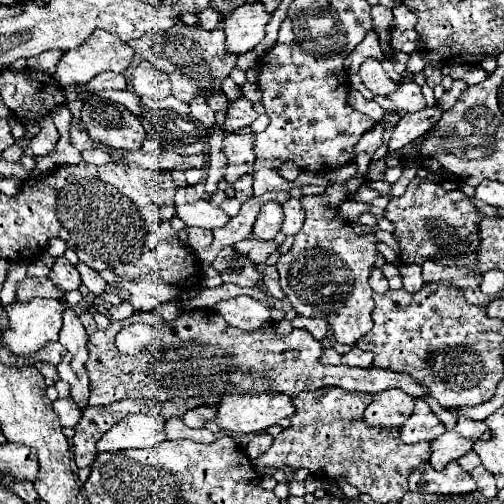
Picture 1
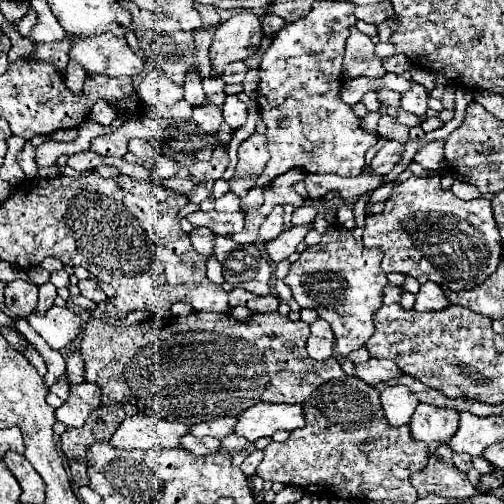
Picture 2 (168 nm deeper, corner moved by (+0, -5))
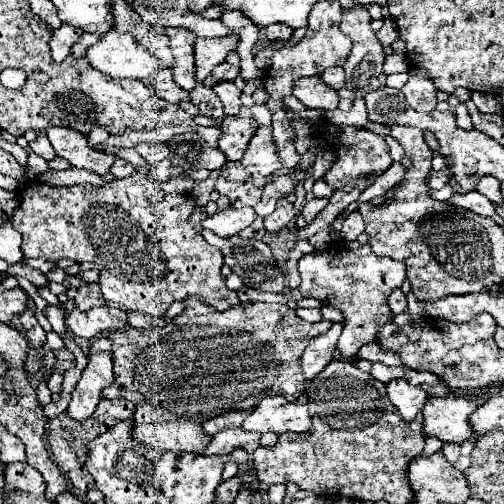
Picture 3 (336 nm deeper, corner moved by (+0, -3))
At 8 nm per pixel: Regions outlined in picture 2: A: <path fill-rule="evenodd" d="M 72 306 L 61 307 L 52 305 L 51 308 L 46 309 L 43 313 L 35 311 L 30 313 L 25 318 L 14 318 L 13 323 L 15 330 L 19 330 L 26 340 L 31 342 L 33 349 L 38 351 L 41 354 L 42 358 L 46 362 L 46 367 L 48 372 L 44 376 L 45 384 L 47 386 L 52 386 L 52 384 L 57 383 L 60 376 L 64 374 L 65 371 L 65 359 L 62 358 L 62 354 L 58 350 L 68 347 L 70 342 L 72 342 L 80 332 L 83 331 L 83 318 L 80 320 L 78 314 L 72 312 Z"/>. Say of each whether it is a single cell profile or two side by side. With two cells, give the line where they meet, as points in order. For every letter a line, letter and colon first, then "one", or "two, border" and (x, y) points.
A: two, border (25, 318), (27, 323), (57, 351)

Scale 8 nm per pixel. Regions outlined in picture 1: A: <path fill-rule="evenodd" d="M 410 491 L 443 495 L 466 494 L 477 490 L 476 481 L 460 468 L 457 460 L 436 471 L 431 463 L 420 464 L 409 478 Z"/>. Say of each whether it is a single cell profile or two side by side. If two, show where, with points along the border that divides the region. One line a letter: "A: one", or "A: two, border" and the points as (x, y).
A: one

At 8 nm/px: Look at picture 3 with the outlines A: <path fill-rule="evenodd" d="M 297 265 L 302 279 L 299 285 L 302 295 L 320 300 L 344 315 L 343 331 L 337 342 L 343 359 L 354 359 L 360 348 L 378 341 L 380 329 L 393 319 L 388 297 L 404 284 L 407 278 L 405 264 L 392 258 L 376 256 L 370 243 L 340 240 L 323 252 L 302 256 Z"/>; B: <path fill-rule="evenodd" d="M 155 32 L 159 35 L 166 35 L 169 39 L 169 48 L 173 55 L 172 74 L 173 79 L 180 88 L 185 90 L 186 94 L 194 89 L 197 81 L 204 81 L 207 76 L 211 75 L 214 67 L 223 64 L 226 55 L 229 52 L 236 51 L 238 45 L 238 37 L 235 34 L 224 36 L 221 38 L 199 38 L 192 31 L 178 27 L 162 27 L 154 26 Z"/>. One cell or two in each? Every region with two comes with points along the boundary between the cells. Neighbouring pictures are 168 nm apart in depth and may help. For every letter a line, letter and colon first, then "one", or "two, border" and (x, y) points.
A: one
B: two, border (196, 36), (192, 45), (192, 59), (194, 61), (194, 74), (197, 80)

